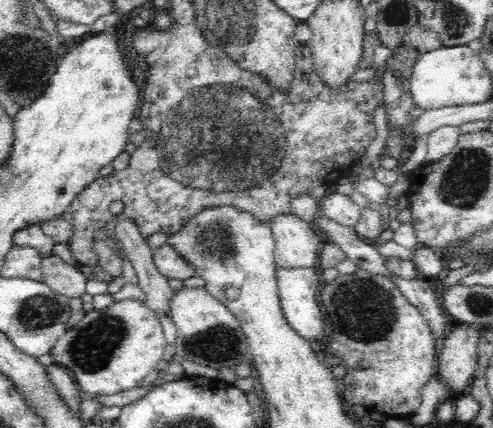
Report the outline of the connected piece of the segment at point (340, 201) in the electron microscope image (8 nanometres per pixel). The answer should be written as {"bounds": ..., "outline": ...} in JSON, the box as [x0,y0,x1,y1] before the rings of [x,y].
{"bounds":[318,193,361,227],"outline":[[[328,193],[318,200],[319,212],[341,226],[354,227],[361,218],[361,206],[349,195]]]}

